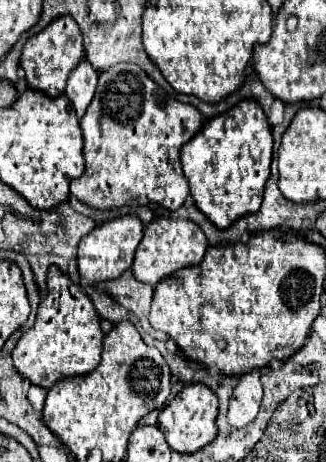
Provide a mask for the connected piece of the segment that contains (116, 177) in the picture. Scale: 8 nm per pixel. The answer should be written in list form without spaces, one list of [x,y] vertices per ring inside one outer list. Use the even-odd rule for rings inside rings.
[[[117,64],[101,72],[95,98],[81,118],[85,172],[71,182],[71,194],[99,210],[151,202],[177,210],[189,194],[179,150],[201,126],[203,116],[195,106],[169,98],[137,64]]]

